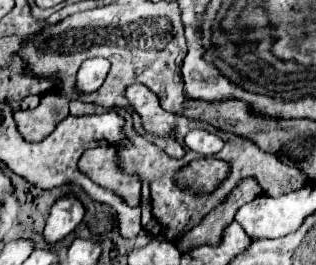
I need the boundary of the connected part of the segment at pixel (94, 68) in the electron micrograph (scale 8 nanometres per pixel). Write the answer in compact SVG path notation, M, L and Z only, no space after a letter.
M91 58L91 60L85 60L77 72L77 88L83 90L83 92L93 92L97 90L107 74L109 74L109 66L111 62L105 60L105 58Z

